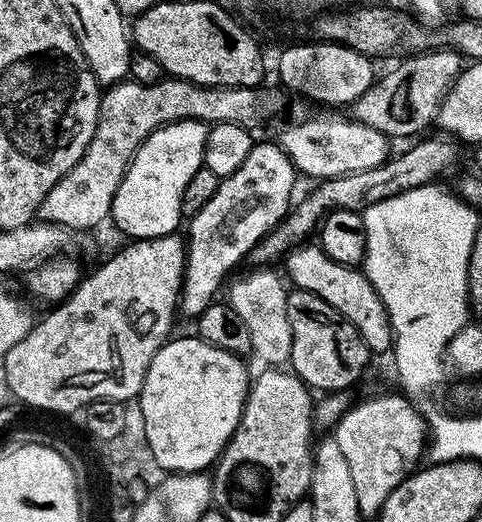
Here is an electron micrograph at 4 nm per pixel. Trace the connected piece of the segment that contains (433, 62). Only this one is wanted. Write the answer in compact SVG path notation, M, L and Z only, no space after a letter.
M445 49L414 53L403 59L406 60L392 68L383 79L382 76L375 78L373 85L352 104L353 118L364 125L372 125L372 129L380 129L380 133L395 140L405 135L421 136L427 130L425 127L437 120L440 105L464 66L457 51Z

